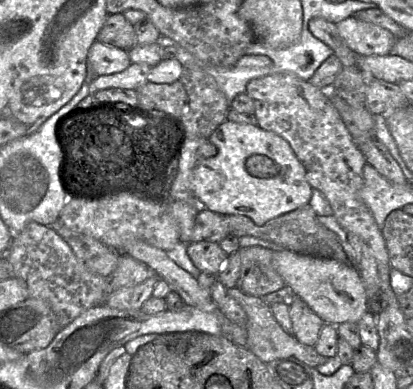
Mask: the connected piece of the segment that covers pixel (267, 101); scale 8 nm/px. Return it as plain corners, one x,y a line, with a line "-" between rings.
287,72
251,80
246,93
254,101
257,125
289,143
305,168
307,181
329,202
332,215
339,225
347,233
360,236
368,244
378,265
388,264
389,255
381,229
360,195
366,158
331,104
327,90

